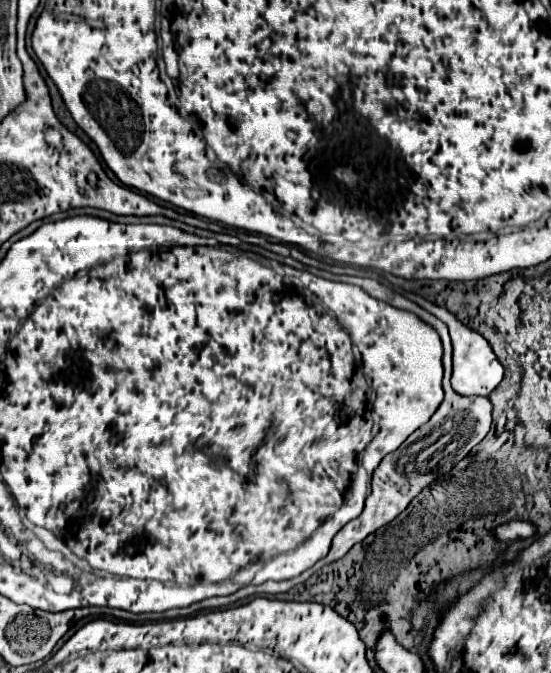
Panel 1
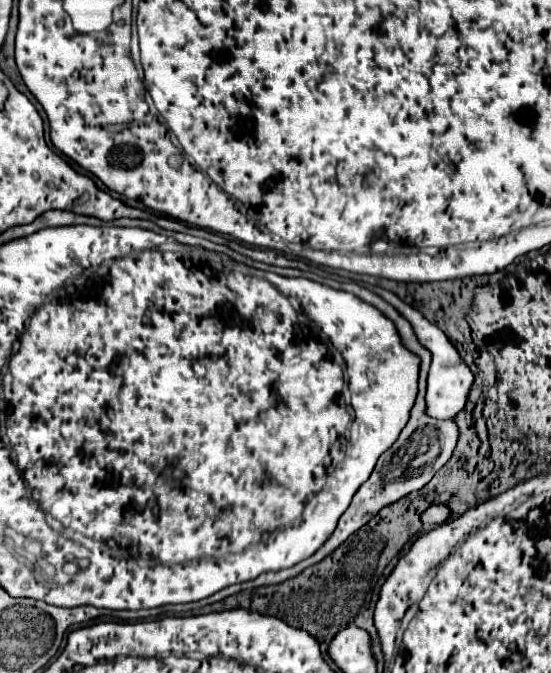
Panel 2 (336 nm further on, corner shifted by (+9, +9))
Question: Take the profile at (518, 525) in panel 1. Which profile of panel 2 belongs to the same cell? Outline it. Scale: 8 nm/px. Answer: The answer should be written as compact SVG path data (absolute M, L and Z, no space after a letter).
M433 504L421 514L421 522L425 530L429 530L431 524L443 524L447 518L449 518L449 508L445 508L443 504Z

